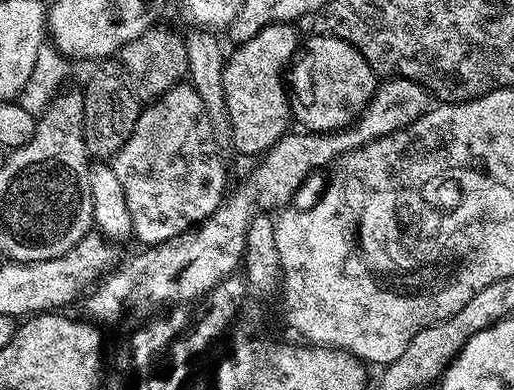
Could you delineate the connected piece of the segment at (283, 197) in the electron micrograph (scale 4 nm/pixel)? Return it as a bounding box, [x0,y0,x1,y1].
[83,78,431,326]

